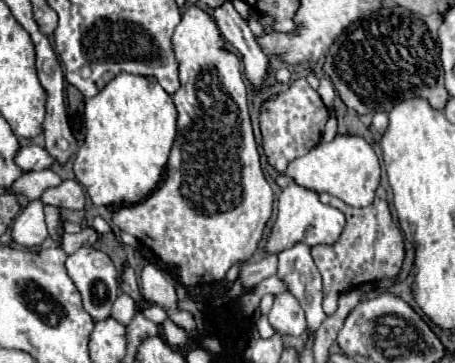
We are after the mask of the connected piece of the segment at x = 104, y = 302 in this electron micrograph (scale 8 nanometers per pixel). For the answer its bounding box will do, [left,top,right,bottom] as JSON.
[65,244,119,320]

